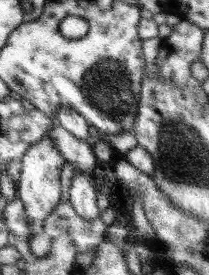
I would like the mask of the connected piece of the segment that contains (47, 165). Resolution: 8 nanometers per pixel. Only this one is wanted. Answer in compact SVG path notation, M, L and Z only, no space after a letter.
M44 138L31 145L22 157L22 168L18 184L16 185L16 198L23 205L23 213L28 217L28 239L36 233L43 232L45 219L51 215L51 211L59 205L61 199L60 175L61 167L65 165L65 158L61 152L53 145L53 141Z

